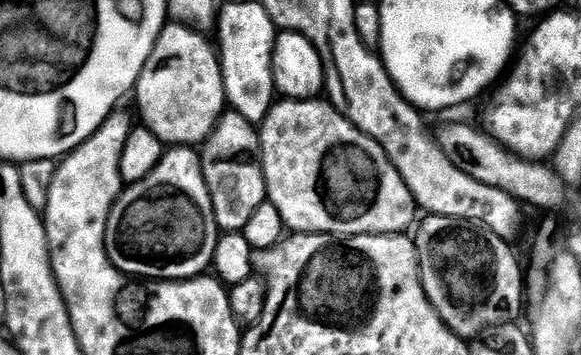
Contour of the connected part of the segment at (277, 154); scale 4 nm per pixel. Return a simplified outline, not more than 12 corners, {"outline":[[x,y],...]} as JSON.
{"outline":[[327,100],[258,126],[267,201],[301,234],[404,234],[390,156]]}

